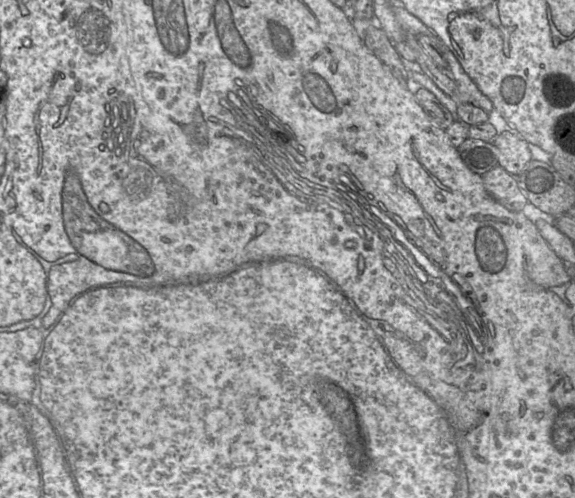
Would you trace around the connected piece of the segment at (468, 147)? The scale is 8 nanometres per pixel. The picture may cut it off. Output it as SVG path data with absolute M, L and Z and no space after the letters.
M467 138L457 150L467 168L478 176L498 165L498 149L492 142Z

